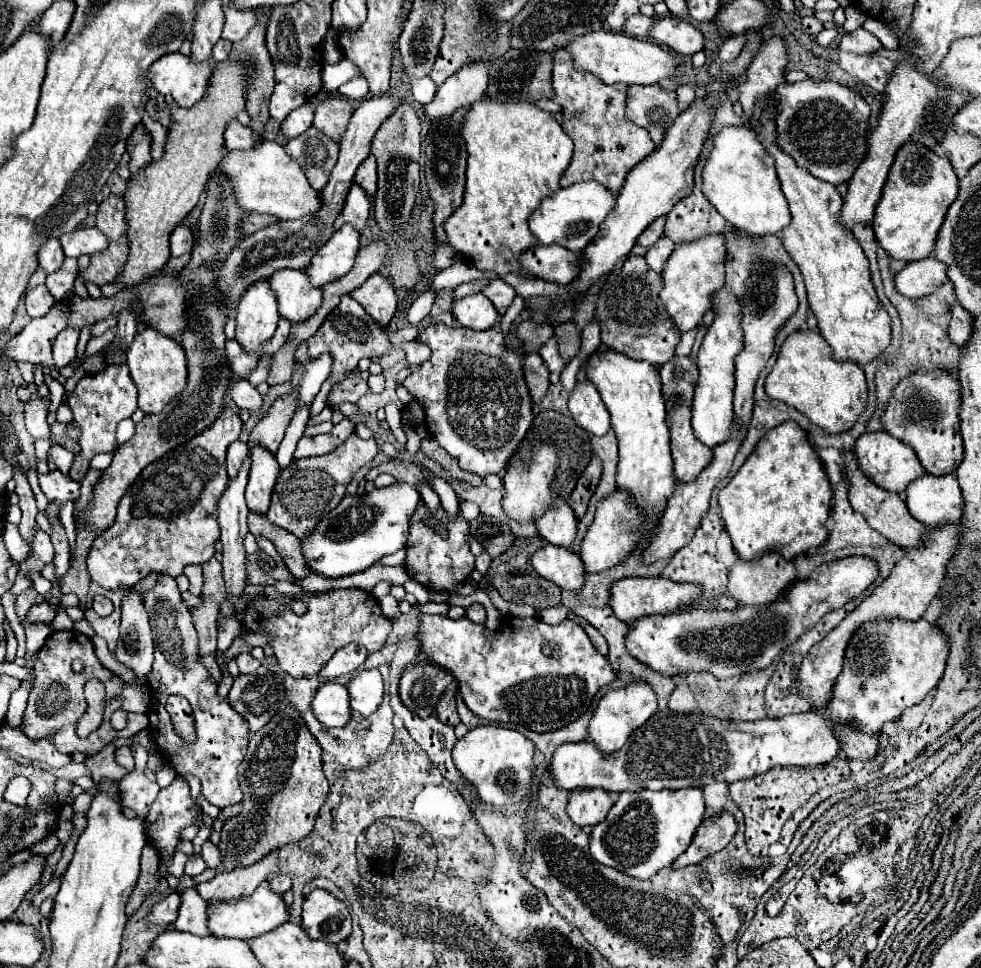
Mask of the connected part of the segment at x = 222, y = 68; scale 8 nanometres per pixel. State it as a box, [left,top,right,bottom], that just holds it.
[118,59,244,285]

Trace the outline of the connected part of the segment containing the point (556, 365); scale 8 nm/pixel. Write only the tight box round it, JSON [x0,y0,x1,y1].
[538,337,564,371]

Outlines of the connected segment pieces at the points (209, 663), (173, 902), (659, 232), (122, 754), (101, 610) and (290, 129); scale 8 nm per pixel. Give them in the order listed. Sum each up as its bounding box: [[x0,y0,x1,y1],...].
[[200,655,222,683],[148,891,182,925],[638,217,666,247],[116,747,134,769],[92,595,112,617],[282,103,314,139]]

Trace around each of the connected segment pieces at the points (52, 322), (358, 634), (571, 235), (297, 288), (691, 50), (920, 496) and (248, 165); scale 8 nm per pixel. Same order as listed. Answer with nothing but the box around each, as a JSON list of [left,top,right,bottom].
[[4,303,66,367],[244,588,392,679],[528,181,616,251],[270,269,322,323],[650,17,704,55],[906,475,962,527],[220,141,320,219]]

